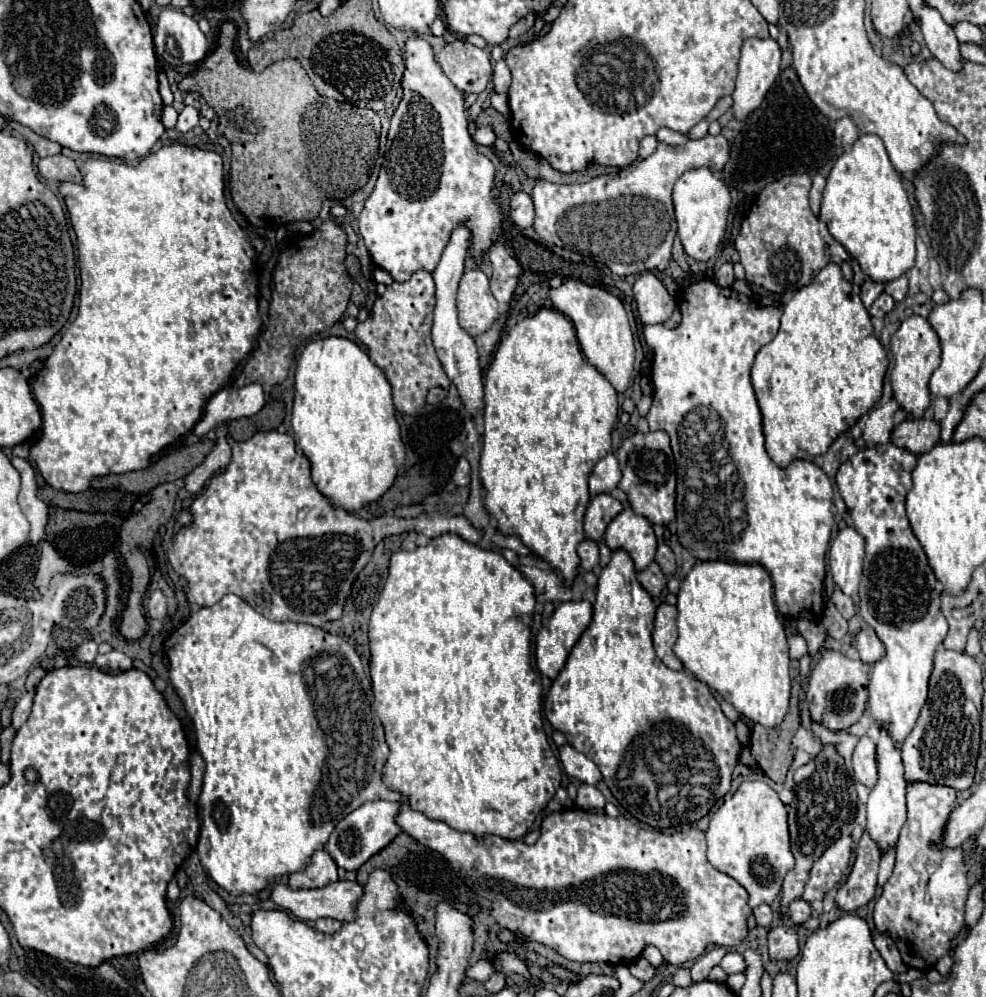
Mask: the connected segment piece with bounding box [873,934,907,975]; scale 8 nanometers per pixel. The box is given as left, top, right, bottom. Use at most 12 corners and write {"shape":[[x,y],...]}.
{"shape":[[889,935],[873,936],[893,975],[905,973],[899,950]]}

